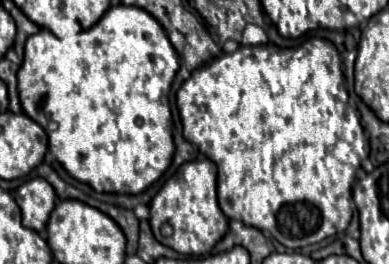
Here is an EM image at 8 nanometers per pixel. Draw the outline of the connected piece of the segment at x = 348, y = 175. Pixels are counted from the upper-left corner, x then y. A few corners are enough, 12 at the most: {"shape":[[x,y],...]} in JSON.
{"shape":[[333,42],[239,46],[177,92],[227,218],[343,232],[369,141]]}

